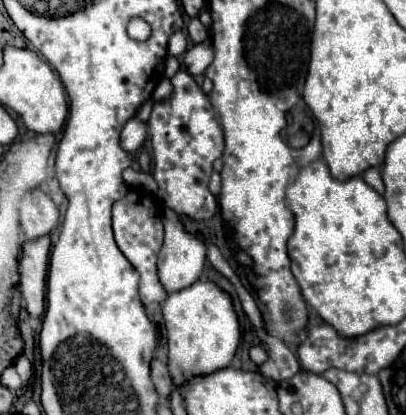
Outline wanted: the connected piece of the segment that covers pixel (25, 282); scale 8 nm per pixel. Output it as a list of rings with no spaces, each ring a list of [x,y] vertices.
[[[43,235],[21,245],[19,257],[19,291],[31,317],[41,317],[45,311],[45,277],[51,249],[51,235]]]

